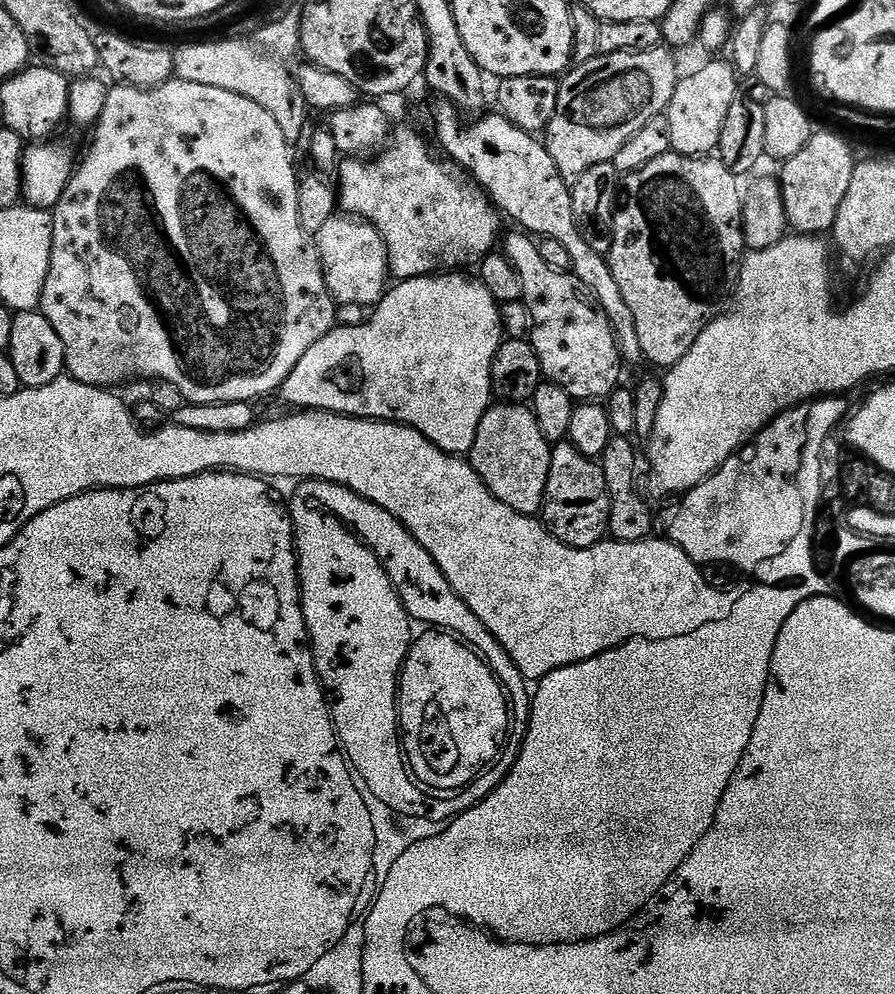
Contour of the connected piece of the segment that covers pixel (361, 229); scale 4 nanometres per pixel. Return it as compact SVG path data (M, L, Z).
M337 214L318 230L314 239L328 292L337 305L353 304L356 308L368 310L380 303L389 287L390 273L386 242L382 242L382 234L378 234L373 224L355 216Z

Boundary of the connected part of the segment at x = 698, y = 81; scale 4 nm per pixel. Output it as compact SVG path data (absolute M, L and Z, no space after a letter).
M712 58L709 64L702 65L697 72L692 72L689 76L681 75L668 103L666 115L670 126L672 151L680 156L707 157L720 147L726 113L730 110L730 102L734 102L738 94L738 75L727 59L716 59L720 58Z

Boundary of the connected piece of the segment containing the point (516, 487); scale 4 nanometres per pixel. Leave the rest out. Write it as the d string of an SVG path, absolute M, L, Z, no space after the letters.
M496 402L489 407L478 426L470 463L498 502L506 502L510 510L518 510L523 516L536 516L544 506L552 449L553 445L542 434L531 407Z

